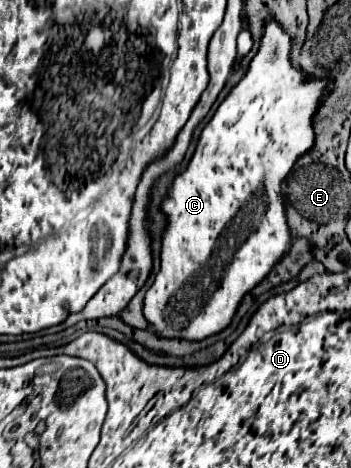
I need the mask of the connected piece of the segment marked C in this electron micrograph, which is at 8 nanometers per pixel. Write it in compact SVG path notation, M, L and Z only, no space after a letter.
M267 21L265 25L265 33L261 39L261 47L255 55L255 59L251 61L247 73L243 75L243 79L229 91L229 95L223 99L223 103L219 105L219 109L215 111L213 119L209 121L209 125L203 129L195 155L191 157L187 169L175 177L173 181L173 189L169 191L169 199L163 201L163 213L167 215L169 223L173 221L173 225L167 223L167 231L163 237L163 247L161 247L161 269L155 277L155 283L149 287L147 295L145 295L145 319L155 327L155 333L161 337L185 337L185 339L203 339L209 337L213 333L219 333L221 329L225 329L231 323L231 317L237 309L237 305L241 303L243 295L247 291L251 291L261 279L267 277L269 269L289 251L291 247L291 235L289 235L289 227L285 221L285 211L283 211L283 197L281 197L281 177L287 177L287 173L291 171L295 159L303 153L307 153L313 145L313 127L311 127L311 117L317 111L317 105L323 97L325 89L333 89L333 81L327 79L309 79L303 71L295 71L289 65L289 37L285 37L283 29L275 23L275 21Z

